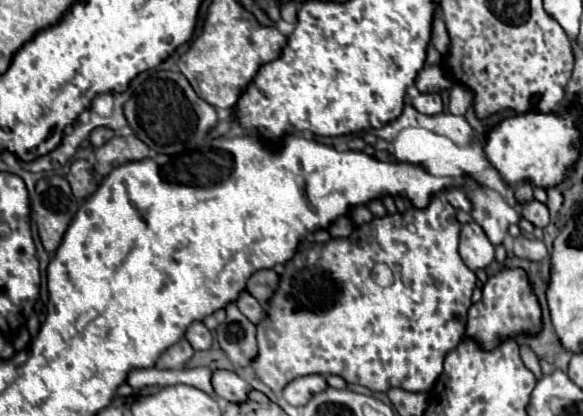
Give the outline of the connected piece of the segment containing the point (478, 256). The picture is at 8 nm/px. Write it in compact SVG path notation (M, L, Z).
M475 222L461 226L459 254L471 270L487 268L495 258L493 256L493 244L489 242L489 238L481 230L481 226L477 226Z

